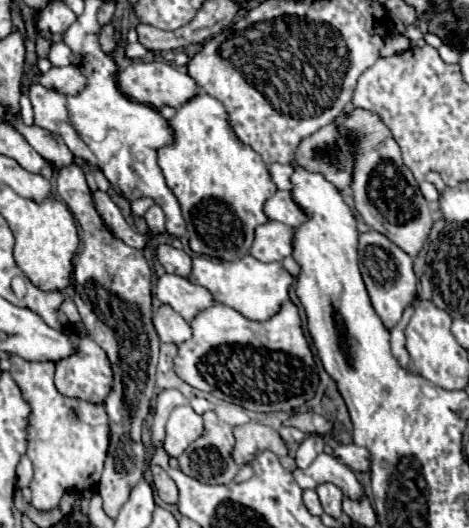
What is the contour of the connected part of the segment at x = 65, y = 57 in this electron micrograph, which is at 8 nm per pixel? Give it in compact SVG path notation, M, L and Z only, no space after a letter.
M48 34L48 38L52 41L52 49L50 49L50 55L48 55L52 65L70 65L72 59L74 59L74 53L62 41L62 37L56 34Z

